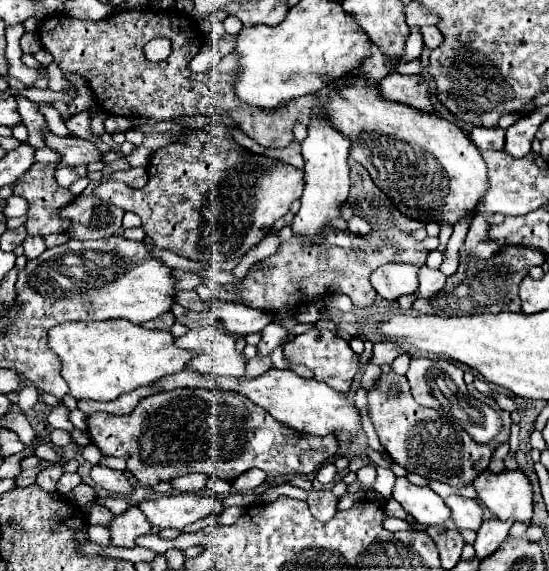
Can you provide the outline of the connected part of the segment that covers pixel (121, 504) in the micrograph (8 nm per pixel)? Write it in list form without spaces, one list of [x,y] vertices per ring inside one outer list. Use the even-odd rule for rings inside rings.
[[[113,496],[103,498],[103,506],[105,506],[107,510],[111,510],[113,514],[119,514],[119,512],[123,512],[125,508],[129,508],[129,504],[127,504],[125,498],[113,498]]]

